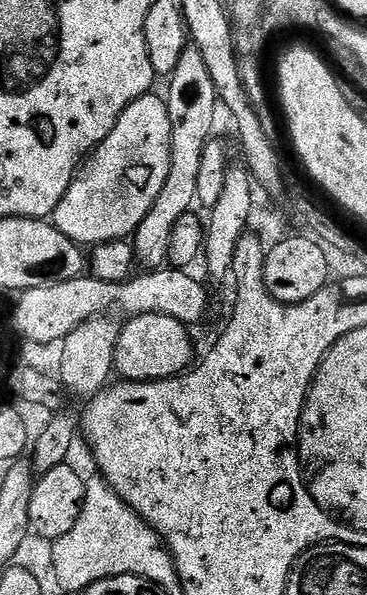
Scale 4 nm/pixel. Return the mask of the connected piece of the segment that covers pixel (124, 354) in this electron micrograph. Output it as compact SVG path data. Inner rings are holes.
M140 314L131 316L126 322L121 326L116 343L113 370L121 380L163 381L191 368L195 360L194 345L190 342L191 330L186 325L164 314Z

